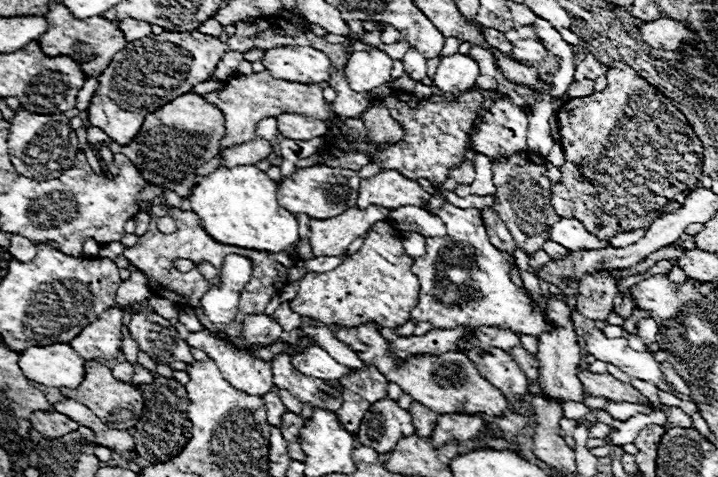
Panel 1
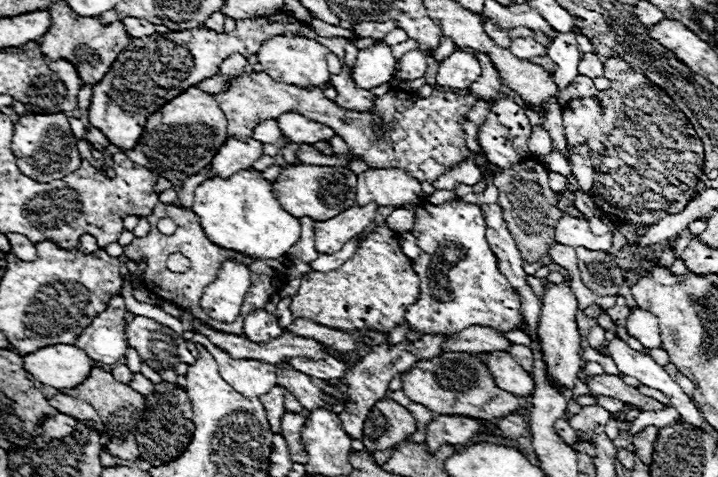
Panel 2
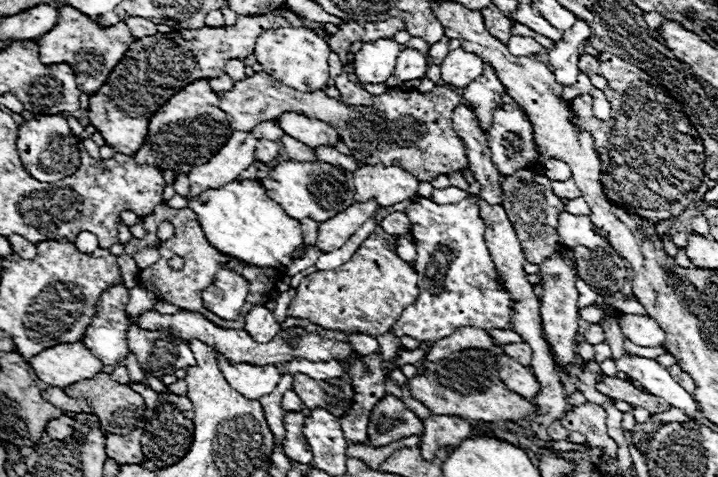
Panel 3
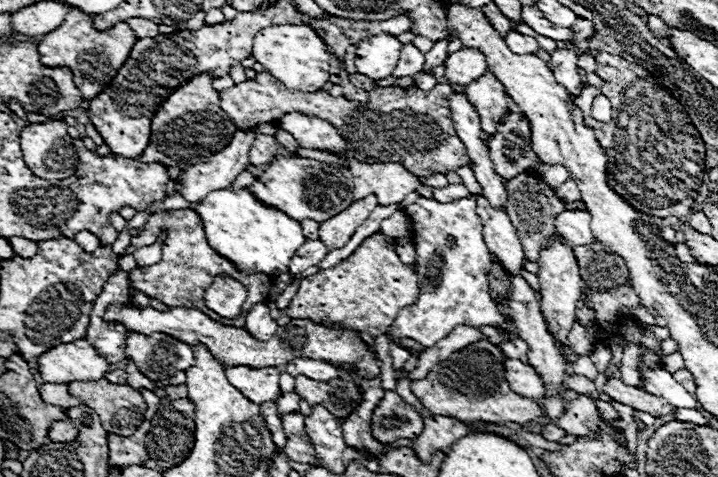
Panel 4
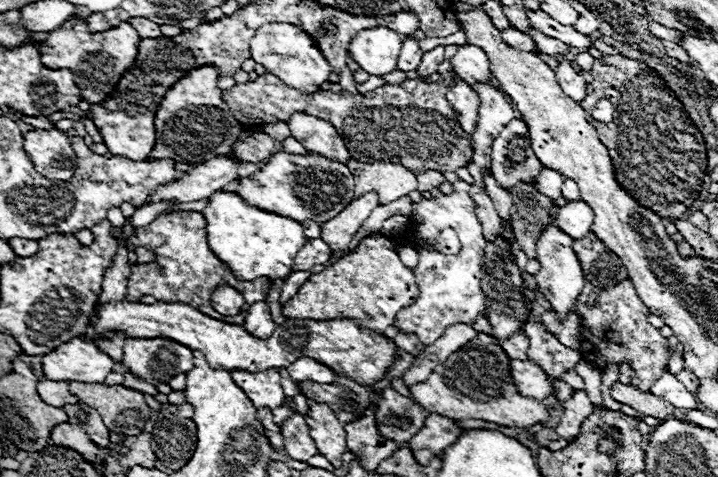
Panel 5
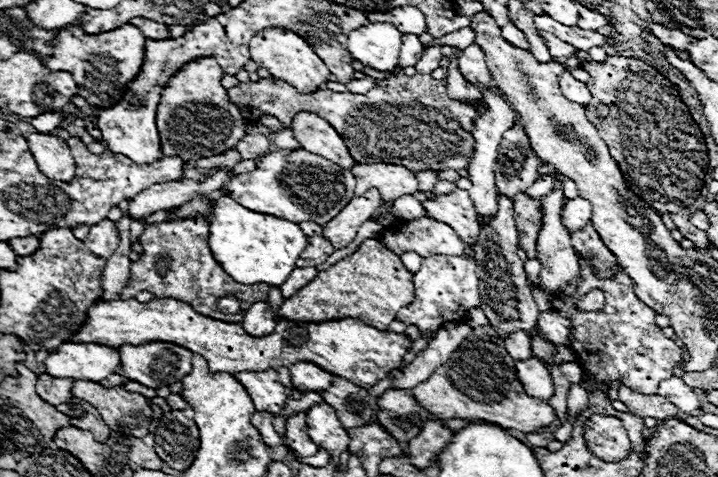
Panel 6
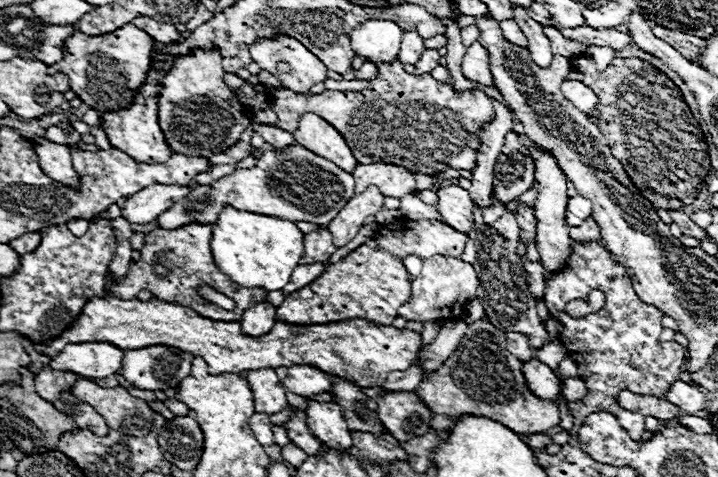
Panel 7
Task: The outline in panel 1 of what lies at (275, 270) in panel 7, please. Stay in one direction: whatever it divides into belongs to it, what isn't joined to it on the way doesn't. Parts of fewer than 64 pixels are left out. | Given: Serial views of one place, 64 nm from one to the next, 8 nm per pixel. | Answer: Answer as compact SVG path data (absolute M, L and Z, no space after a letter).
M256 166L218 168L192 190L192 212L202 220L204 230L216 240L238 248L262 250L268 254L284 252L298 240L298 220L276 200L278 184Z

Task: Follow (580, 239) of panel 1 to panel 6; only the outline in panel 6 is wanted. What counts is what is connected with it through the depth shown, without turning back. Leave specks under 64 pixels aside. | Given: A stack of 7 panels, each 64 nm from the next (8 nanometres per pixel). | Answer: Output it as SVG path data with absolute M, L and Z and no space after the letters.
M574 198L564 202L564 212L562 212L562 224L568 230L580 230L588 220L592 218L592 206L584 198Z

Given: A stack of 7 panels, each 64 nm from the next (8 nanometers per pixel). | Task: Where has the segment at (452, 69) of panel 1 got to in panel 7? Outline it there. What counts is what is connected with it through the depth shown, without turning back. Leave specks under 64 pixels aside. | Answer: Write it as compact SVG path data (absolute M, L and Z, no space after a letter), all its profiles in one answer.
M474 42L470 48L466 48L462 58L462 74L472 82L480 82L482 86L492 86L494 80L490 72L490 58L480 42Z

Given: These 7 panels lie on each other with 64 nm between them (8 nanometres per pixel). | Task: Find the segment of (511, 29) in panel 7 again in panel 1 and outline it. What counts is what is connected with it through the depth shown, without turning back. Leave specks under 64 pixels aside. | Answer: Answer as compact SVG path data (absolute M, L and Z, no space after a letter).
M518 40L514 42L514 48L512 48L512 56L518 58L520 62L526 62L526 64L534 64L534 62L542 62L546 58L546 48L542 42L538 40Z

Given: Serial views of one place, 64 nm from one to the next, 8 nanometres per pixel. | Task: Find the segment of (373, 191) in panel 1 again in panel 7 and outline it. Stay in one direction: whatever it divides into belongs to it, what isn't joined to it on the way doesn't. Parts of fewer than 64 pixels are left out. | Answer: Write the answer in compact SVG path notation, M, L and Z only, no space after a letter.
M358 164L358 168L352 174L356 180L356 192L364 192L370 184L378 186L384 196L392 198L402 198L404 194L416 192L414 174L396 164Z

